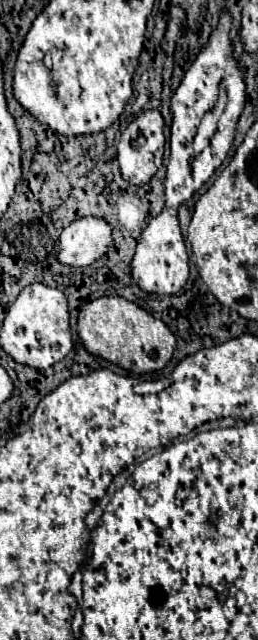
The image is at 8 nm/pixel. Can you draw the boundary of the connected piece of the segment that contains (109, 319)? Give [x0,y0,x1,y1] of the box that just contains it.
[77,297,175,373]

